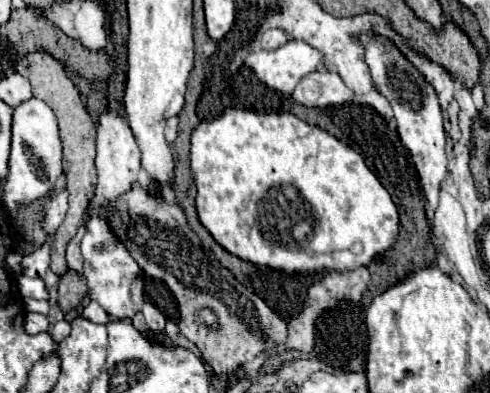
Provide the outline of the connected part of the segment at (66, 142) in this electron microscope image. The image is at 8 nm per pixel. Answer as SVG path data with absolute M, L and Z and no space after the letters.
M33 52L21 60L21 68L23 68L25 78L31 82L33 96L47 102L51 106L51 110L55 112L57 122L59 122L59 134L61 134L61 142L63 142L63 160L67 162L63 166L65 166L65 176L67 176L69 208L67 208L67 216L65 216L63 224L55 232L51 246L50 269L57 276L63 276L67 272L67 262L65 262L67 242L75 236L77 228L83 224L87 206L95 194L95 124L93 124L91 116L87 114L77 88L67 78L65 68L59 60L51 58L51 54L47 54L47 52Z

